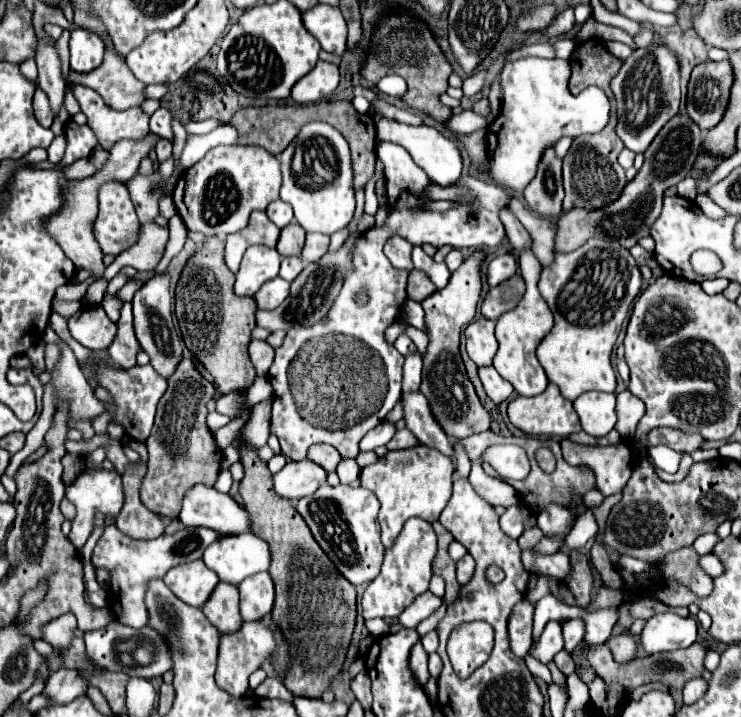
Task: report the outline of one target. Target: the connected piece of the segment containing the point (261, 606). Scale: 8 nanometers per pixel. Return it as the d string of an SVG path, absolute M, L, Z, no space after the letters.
M259 572L239 584L241 592L241 616L243 620L261 620L271 614L273 608L273 580L269 572Z

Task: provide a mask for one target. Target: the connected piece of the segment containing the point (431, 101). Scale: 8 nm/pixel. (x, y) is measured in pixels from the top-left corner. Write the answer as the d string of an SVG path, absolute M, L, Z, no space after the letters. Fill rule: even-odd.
M395 14L391 18L379 20L375 28L375 36L373 36L371 54L367 58L367 64L363 66L363 78L373 82L373 76L387 76L387 74L403 76L409 90L401 100L409 104L413 110L425 112L433 120L443 124L451 116L451 108L439 102L439 94L443 94L449 88L447 78L451 72L453 72L451 64L447 62L437 40L429 34L423 22L409 20L409 18L397 18ZM411 76L417 76L417 78L411 78Z

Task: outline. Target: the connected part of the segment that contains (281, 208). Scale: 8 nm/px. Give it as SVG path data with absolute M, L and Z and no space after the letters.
M283 200L271 202L265 212L267 212L269 220L273 220L279 228L283 228L285 224L291 224L293 222L293 208L287 202L283 202Z

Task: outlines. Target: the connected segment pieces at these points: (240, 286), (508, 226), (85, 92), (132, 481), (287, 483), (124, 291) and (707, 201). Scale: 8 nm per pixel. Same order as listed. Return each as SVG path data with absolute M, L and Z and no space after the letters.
M251 246L247 248L241 268L237 272L235 280L235 292L237 296L253 296L261 284L275 278L279 274L281 256L277 250L267 246Z
M501 208L499 218L501 218L503 226L505 226L505 232L507 232L507 238L509 238L511 246L513 246L517 252L521 252L523 248L531 248L531 244L533 244L531 234L521 226L521 222L511 214L509 208Z
M71 84L71 92L77 98L81 112L87 116L87 126L95 130L95 136L105 150L123 138L143 138L149 134L149 116L143 114L141 108L113 110L97 92L81 84Z
M135 462L123 474L123 494L125 502L119 512L115 526L135 540L153 540L165 532L165 524L161 516L153 514L141 500L139 500L139 484L147 466L143 462Z
M289 460L285 468L273 476L275 492L289 500L311 496L325 480L327 472L311 460L301 460L301 462Z
M129 280L129 282L119 290L119 298L121 298L123 302L131 302L131 300L133 300L133 294L141 288L141 284L143 284L143 280Z
M706 193L698 194L695 198L695 204L699 206L702 212L712 219L721 219L725 215L725 211L715 204Z

